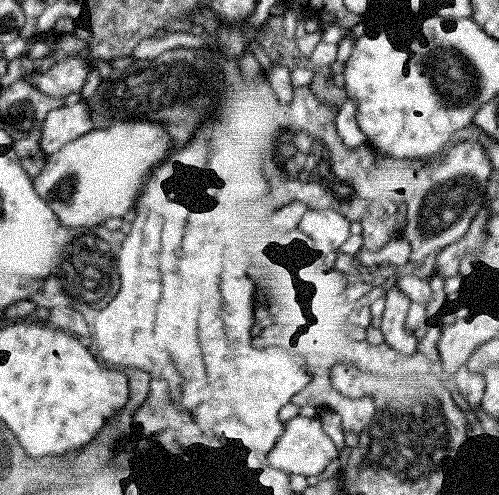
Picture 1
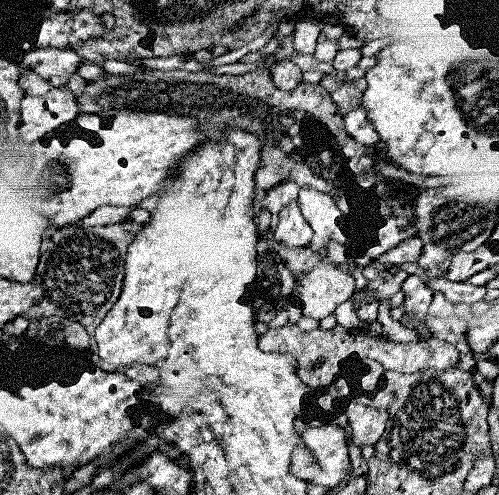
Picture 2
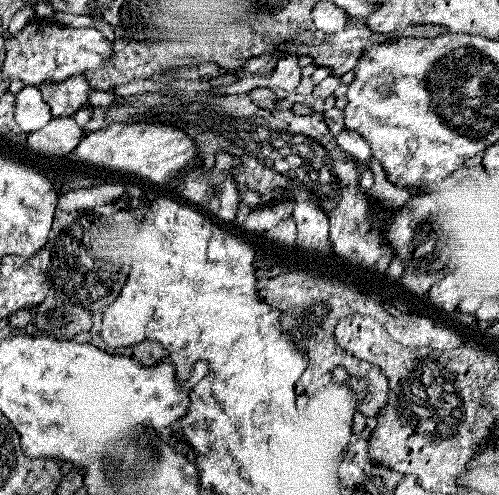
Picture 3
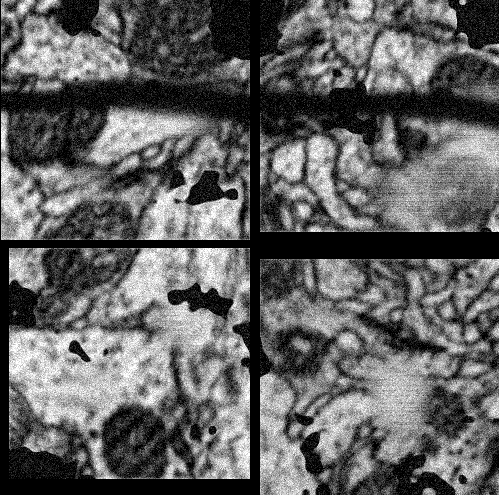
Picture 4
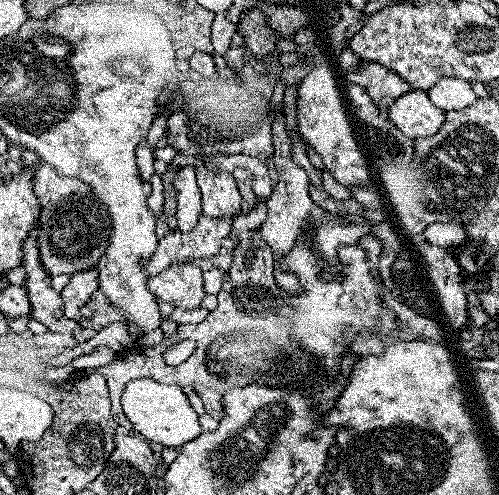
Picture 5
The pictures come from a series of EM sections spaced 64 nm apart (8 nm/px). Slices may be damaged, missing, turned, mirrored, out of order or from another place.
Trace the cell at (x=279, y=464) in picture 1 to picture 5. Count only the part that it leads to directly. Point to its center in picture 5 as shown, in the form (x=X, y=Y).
(x=158, y=410)

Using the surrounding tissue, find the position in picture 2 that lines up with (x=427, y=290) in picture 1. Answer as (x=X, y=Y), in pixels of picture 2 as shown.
(x=449, y=285)

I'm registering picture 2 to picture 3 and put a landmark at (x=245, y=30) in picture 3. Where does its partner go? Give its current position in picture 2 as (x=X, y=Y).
(x=262, y=5)

